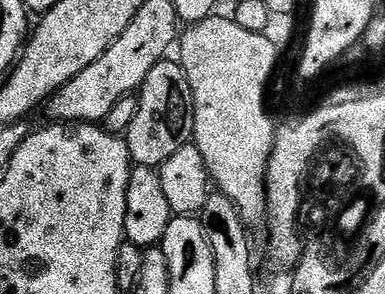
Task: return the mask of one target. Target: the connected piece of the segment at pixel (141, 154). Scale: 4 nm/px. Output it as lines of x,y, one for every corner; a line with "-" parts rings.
165,60
150,68
150,76
146,76
140,85
136,102
136,115
128,126
126,141
133,163
138,166
158,168
178,148
189,145
193,141
194,132
194,100
192,89
186,80
186,72
179,61

